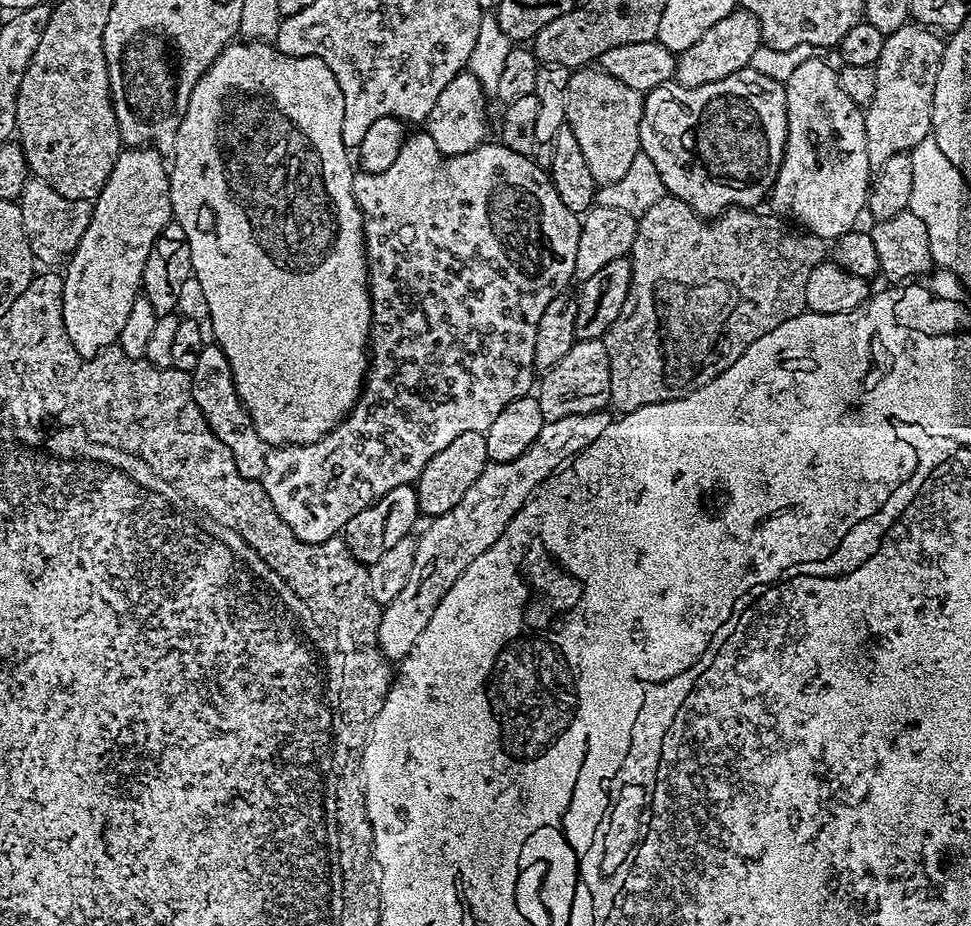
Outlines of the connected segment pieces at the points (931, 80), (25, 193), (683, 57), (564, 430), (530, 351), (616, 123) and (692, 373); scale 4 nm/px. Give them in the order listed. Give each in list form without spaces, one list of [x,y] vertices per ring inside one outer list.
[[[915,22],[903,24],[885,36],[882,58],[876,63],[874,98],[863,109],[866,126],[866,158],[873,170],[894,154],[911,153],[922,138],[932,135],[934,86],[942,66],[945,41],[941,33]]]
[[[30,178],[24,183],[18,203],[22,214],[22,226],[26,230],[33,257],[39,263],[41,260],[44,266],[63,265],[71,257],[78,242],[82,242],[86,226],[90,226],[93,201],[62,198],[62,194],[58,194],[58,190],[54,190],[46,182]]]
[[[743,10],[726,14],[726,18],[722,18],[722,22],[716,23],[715,26],[710,26],[710,30],[706,30],[706,34],[702,34],[702,38],[694,42],[694,46],[677,55],[675,83],[693,88],[718,82],[722,78],[730,78],[730,74],[751,65],[754,50],[761,46],[760,27],[754,14]]]
[[[601,410],[590,414],[570,414],[570,418],[558,418],[545,422],[538,438],[511,464],[489,463],[478,474],[474,486],[466,490],[462,502],[454,506],[454,510],[446,510],[446,514],[435,517],[424,533],[419,533],[414,550],[414,566],[410,570],[410,578],[406,578],[406,587],[396,595],[394,602],[383,605],[378,622],[378,646],[380,653],[390,662],[399,662],[410,654],[414,642],[426,630],[426,622],[434,618],[434,610],[438,610],[438,602],[462,578],[462,570],[478,558],[510,526],[514,514],[522,510],[522,506],[531,500],[549,480],[571,461],[572,457],[586,450],[590,442],[594,442],[610,426],[613,421],[607,411]]]
[[[420,130],[420,133],[418,133],[417,136],[410,137],[405,144],[401,143],[399,149],[400,153],[398,154],[398,158],[394,158],[394,162],[390,162],[390,166],[387,167],[386,170],[382,170],[381,172],[365,172],[360,170],[357,171],[352,178],[354,198],[356,199],[357,206],[360,208],[360,213],[364,216],[364,256],[368,260],[368,293],[372,296],[372,325],[368,331],[370,355],[368,357],[368,368],[364,374],[364,387],[360,389],[360,397],[357,398],[356,405],[348,411],[348,415],[344,417],[344,421],[341,422],[333,432],[326,434],[318,442],[310,442],[309,444],[271,444],[261,438],[258,434],[258,430],[254,430],[254,422],[250,418],[248,411],[245,410],[244,403],[241,402],[236,393],[234,378],[232,377],[232,371],[230,370],[230,362],[219,344],[215,342],[205,344],[202,354],[198,357],[198,366],[194,366],[194,370],[190,373],[194,402],[198,402],[198,410],[202,410],[202,414],[206,418],[210,431],[216,435],[218,442],[222,442],[222,446],[226,446],[226,450],[230,450],[230,454],[234,458],[234,466],[238,466],[238,470],[241,474],[254,482],[258,482],[258,486],[262,486],[262,490],[266,490],[266,498],[270,498],[270,506],[274,506],[278,518],[282,518],[282,522],[286,522],[286,526],[294,532],[296,537],[307,544],[321,544],[330,538],[340,536],[341,533],[343,533],[346,522],[350,522],[350,518],[354,518],[354,514],[359,514],[361,510],[366,510],[366,506],[370,506],[375,500],[380,500],[386,494],[390,494],[390,490],[394,490],[394,486],[402,486],[403,484],[415,485],[417,478],[422,474],[422,470],[426,466],[426,462],[430,462],[430,458],[434,458],[434,454],[438,454],[438,450],[443,450],[445,446],[450,446],[450,442],[454,442],[454,438],[458,438],[458,434],[487,432],[490,422],[494,422],[494,418],[498,418],[498,414],[502,414],[502,410],[506,406],[510,406],[510,402],[514,402],[514,398],[522,398],[533,391],[534,381],[538,376],[536,363],[534,362],[534,338],[538,338],[538,321],[542,319],[542,313],[546,311],[546,306],[550,306],[550,302],[554,302],[554,298],[561,295],[561,293],[567,289],[564,287],[566,287],[568,283],[573,283],[576,274],[576,271],[574,270],[574,258],[578,255],[581,217],[575,212],[566,210],[562,198],[558,198],[558,190],[554,190],[551,175],[549,175],[545,169],[543,172],[542,169],[536,168],[535,159],[533,159],[532,156],[514,154],[514,150],[510,150],[506,145],[499,142],[493,142],[493,144],[491,144],[491,142],[485,142],[466,154],[443,156],[438,150],[434,138],[430,138],[427,131],[424,130]]]
[[[585,66],[572,72],[568,87],[567,127],[574,130],[578,146],[594,174],[597,185],[613,184],[630,170],[630,162],[640,151],[640,123],[644,113],[644,96],[630,90],[599,66]]]
[[[667,194],[658,202],[654,202],[650,210],[639,213],[634,246],[630,253],[632,277],[628,297],[622,306],[622,314],[614,318],[614,326],[610,326],[610,330],[602,337],[610,358],[610,404],[613,409],[617,408],[617,413],[633,412],[642,406],[677,400],[706,386],[714,378],[718,378],[718,374],[734,366],[734,362],[738,362],[738,358],[742,358],[744,351],[758,338],[762,338],[762,334],[770,334],[774,326],[782,326],[782,322],[806,311],[806,282],[810,278],[810,270],[814,270],[814,266],[825,263],[830,252],[829,245],[821,236],[805,232],[793,226],[787,219],[775,214],[767,215],[763,216],[760,210],[730,208],[721,216],[712,219],[701,218],[693,208],[686,206],[686,202],[682,202],[682,198]]]

